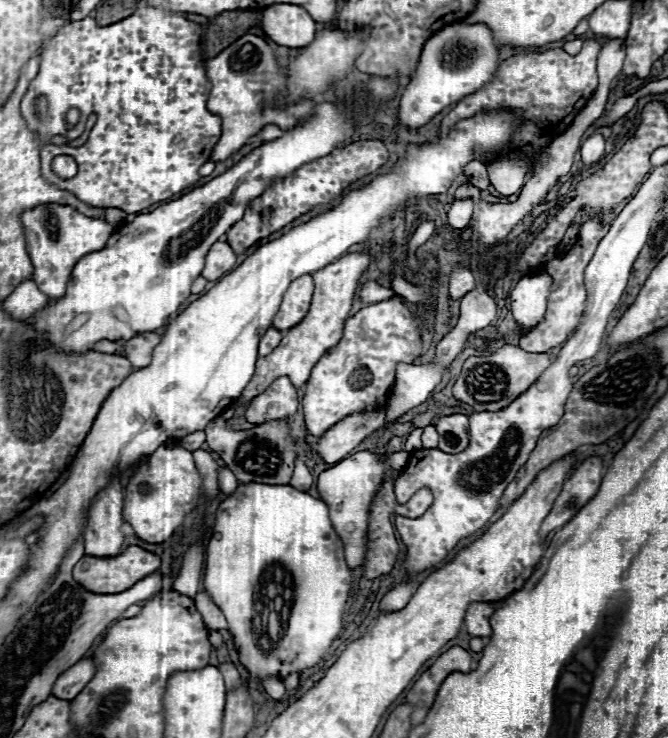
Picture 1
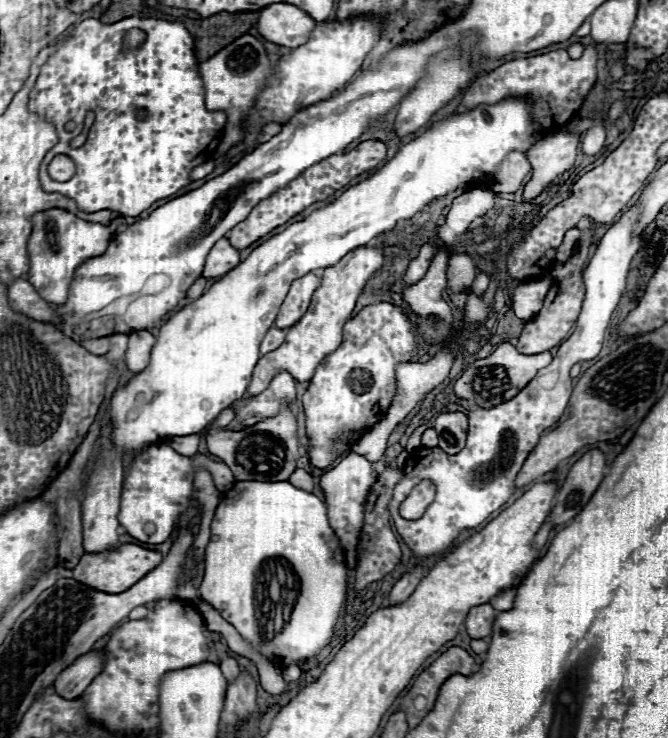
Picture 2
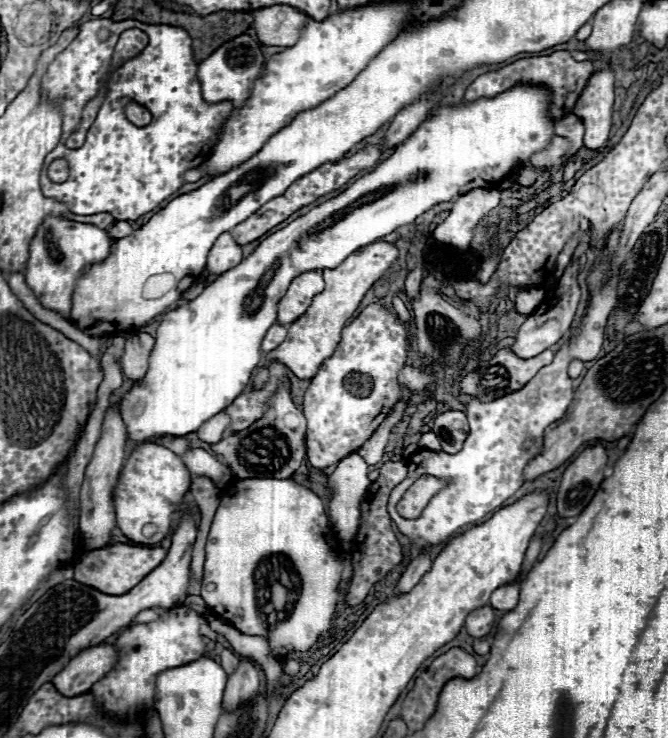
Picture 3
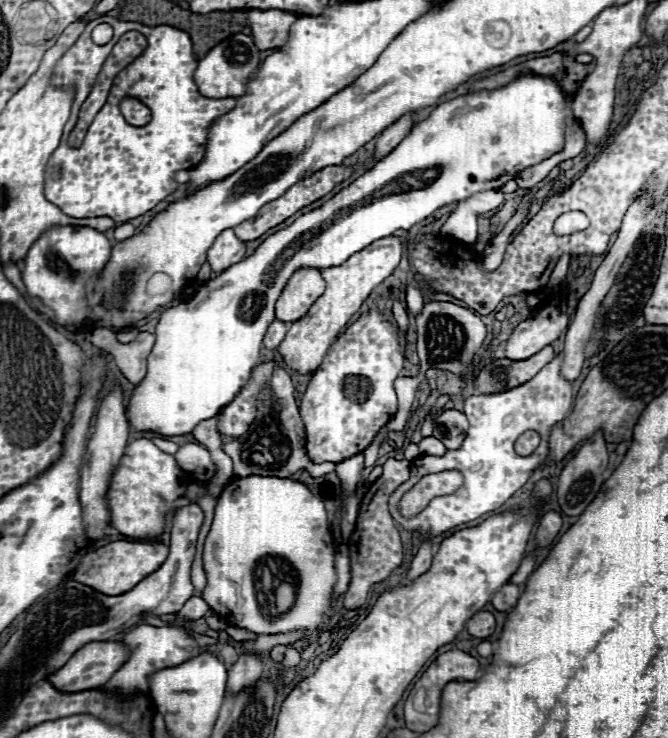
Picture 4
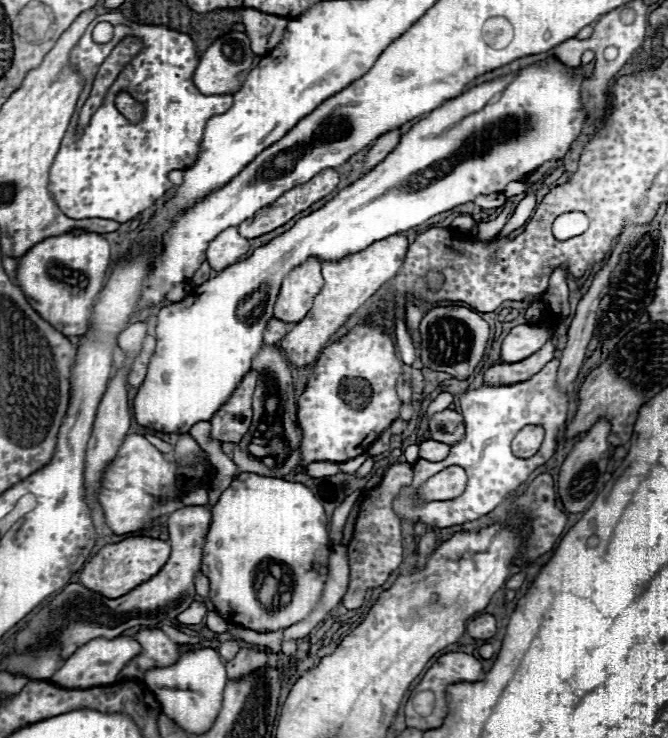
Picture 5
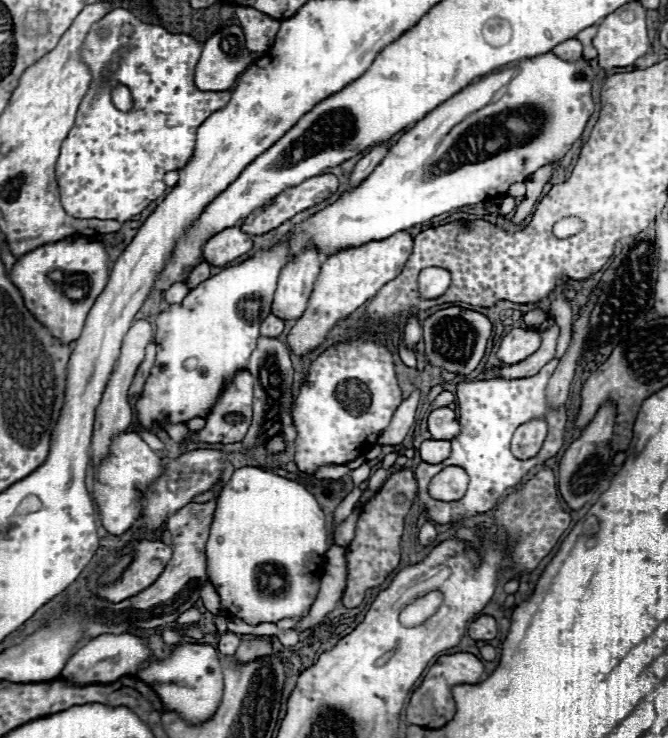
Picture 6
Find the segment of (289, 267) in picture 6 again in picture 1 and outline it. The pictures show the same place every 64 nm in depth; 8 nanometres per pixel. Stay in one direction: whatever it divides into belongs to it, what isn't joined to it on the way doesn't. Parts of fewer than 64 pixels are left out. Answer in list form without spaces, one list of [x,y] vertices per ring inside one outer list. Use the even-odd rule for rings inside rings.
[[[310,274],[296,278],[284,294],[282,306],[274,316],[272,326],[276,330],[290,330],[292,326],[296,326],[308,312],[312,292],[314,292],[314,278]]]

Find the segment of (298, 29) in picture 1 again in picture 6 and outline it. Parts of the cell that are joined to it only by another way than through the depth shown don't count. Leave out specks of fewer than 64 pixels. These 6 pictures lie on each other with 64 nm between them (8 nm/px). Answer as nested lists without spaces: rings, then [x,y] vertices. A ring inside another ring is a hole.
[[[238,6],[236,16],[240,20],[240,26],[244,28],[246,48],[250,52],[266,52],[276,38],[280,22],[248,6]]]

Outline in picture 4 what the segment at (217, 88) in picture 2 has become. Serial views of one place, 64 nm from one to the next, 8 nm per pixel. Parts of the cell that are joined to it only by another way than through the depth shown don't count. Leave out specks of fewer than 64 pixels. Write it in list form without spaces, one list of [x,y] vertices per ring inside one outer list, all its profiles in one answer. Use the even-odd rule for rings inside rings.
[[[232,34],[214,46],[202,60],[194,72],[194,80],[200,88],[200,94],[206,98],[224,98],[224,96],[240,96],[244,92],[244,84],[250,80],[252,72],[260,66],[260,52],[254,48],[254,40],[246,34]]]

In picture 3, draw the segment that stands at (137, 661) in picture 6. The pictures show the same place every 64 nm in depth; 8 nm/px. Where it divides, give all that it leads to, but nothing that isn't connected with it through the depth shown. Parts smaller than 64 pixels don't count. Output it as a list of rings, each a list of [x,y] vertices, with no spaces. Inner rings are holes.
[[[98,644],[98,646],[90,646],[86,650],[82,650],[78,656],[74,656],[62,672],[58,672],[52,678],[54,688],[64,694],[64,696],[78,696],[80,692],[88,692],[98,680],[102,680],[118,662],[118,652],[114,650],[112,644]]]

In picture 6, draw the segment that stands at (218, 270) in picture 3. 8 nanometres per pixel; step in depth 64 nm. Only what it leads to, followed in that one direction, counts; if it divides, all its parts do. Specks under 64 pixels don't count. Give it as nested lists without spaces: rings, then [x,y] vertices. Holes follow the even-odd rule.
[[[238,226],[224,228],[222,232],[214,234],[202,248],[204,260],[214,266],[224,266],[242,254],[252,250],[252,238],[250,234],[242,232]]]

